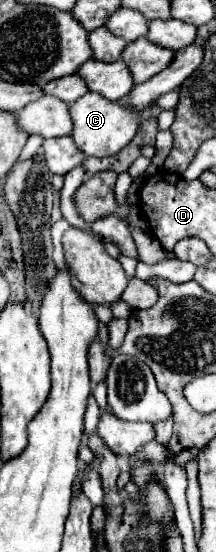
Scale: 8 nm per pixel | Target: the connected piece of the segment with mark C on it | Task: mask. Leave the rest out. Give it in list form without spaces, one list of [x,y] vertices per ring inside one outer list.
[[[96,92],[84,94],[80,100],[76,100],[70,106],[70,114],[74,120],[72,138],[80,150],[84,150],[86,156],[114,156],[124,146],[132,142],[132,138],[138,132],[138,126],[142,122],[142,116],[138,110],[130,110],[124,102],[118,100],[106,100],[104,96]]]

